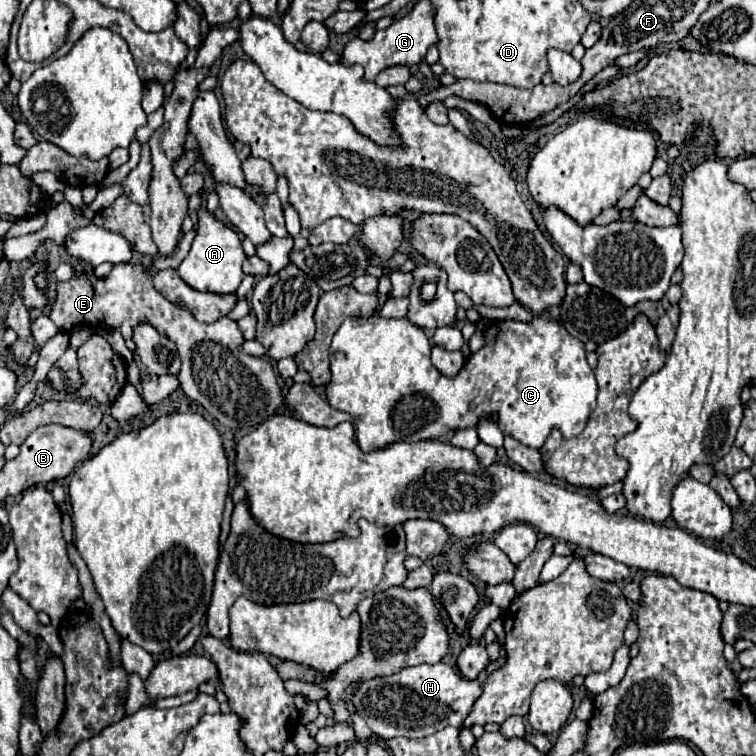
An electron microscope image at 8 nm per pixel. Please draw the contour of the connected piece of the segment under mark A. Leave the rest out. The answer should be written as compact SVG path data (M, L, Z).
M206 207L198 211L198 227L196 237L192 243L190 253L178 267L178 275L196 291L210 291L210 293L234 293L244 277L242 263L246 255L242 251L240 235L224 221L216 219Z

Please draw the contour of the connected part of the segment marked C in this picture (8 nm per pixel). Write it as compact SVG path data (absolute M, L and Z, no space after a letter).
M372 315L372 317L348 317L344 319L344 323L340 325L340 329L334 333L332 345L330 345L330 371L332 371L332 379L326 385L326 401L330 403L330 407L338 409L338 411L346 411L354 417L356 423L356 441L358 447L364 453L370 453L374 449L384 449L392 443L398 441L406 441L406 443L414 443L414 441L424 441L424 439L432 439L432 437L440 437L440 439L450 439L454 435L456 429L466 429L466 427L474 427L476 421L480 417L488 417L492 421L496 421L500 425L500 429L508 435L512 435L514 439L518 439L520 443L532 447L532 449L540 449L546 441L546 437L550 435L550 431L554 427L558 427L562 431L564 437L576 437L582 433L582 429L588 423L588 417L592 413L592 409L596 407L596 393L598 393L598 385L594 379L594 371L590 369L590 365L586 363L586 351L584 351L584 343L578 341L576 337L572 337L562 325L558 325L554 319L546 319L542 315L534 317L532 323L520 323L520 321L494 321L486 333L488 337L488 345L484 349L480 349L478 353L472 353L468 357L468 361L464 363L462 371L456 377L444 377L440 375L434 365L431 363L431 341L424 331L418 325L412 325L406 319L384 319Z

